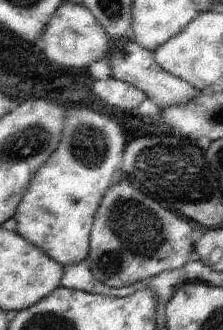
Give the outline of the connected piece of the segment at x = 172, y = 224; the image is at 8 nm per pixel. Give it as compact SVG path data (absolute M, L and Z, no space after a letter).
M119 177L98 204L90 230L86 263L94 279L109 288L123 288L148 282L163 271L181 269L194 259L193 227L129 181L117 181Z

